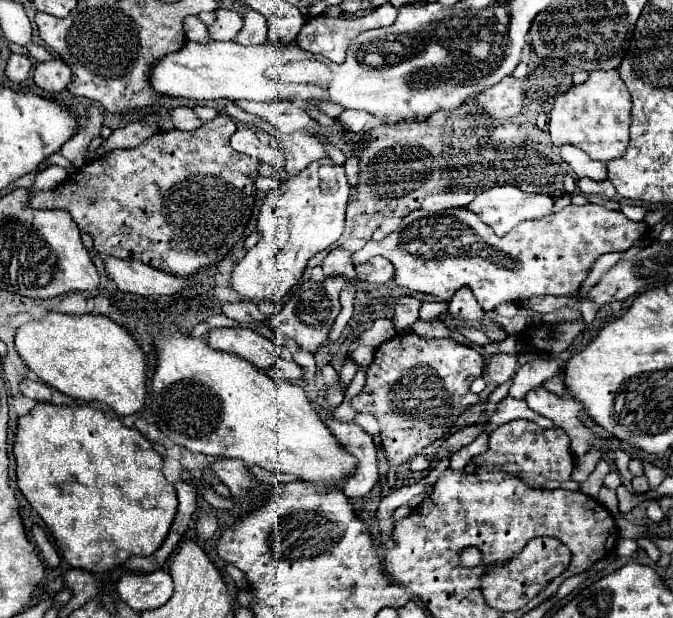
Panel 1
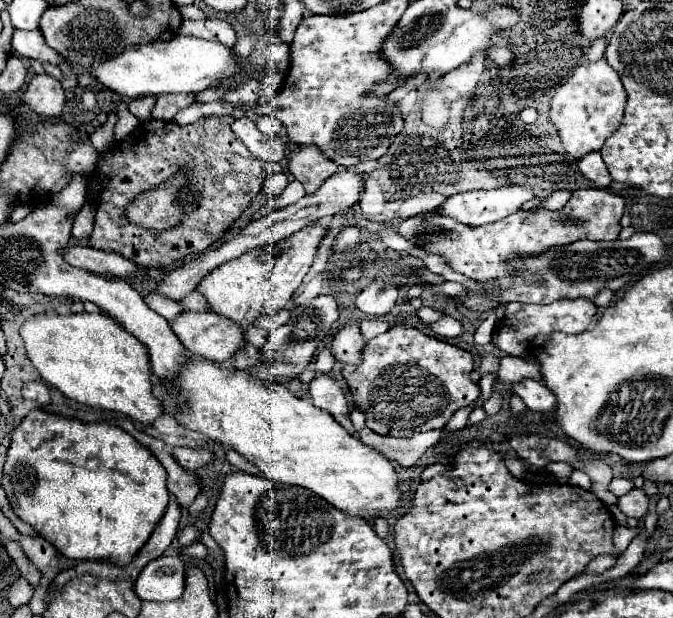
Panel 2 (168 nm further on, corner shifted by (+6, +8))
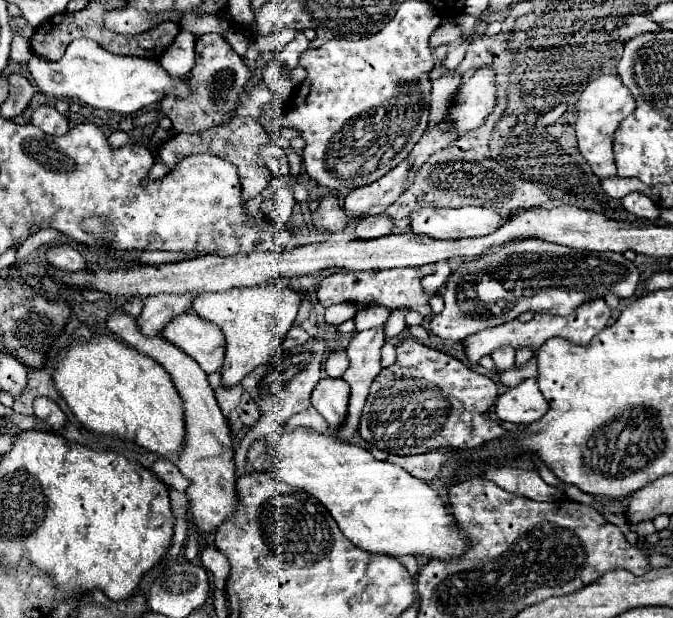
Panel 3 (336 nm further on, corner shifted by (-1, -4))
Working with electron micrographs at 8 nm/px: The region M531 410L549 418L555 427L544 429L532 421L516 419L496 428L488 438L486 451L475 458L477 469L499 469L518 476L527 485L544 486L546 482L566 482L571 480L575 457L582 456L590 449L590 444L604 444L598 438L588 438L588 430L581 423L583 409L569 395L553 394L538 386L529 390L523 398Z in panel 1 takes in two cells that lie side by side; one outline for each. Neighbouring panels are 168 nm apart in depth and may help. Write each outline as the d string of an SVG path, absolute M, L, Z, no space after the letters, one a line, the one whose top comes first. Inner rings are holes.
M538 386L529 390L523 398L531 410L534 410L542 417L549 418L555 427L564 430L571 441L571 451L574 457L579 457L590 449L590 444L604 444L598 438L588 438L588 430L581 423L583 409L581 404L577 403L569 395L553 394L544 388Z
M516 419L496 428L488 438L486 451L475 458L477 469L499 469L518 476L527 485L544 486L546 482L571 480L575 457L571 451L570 437L564 430L544 429L532 421Z

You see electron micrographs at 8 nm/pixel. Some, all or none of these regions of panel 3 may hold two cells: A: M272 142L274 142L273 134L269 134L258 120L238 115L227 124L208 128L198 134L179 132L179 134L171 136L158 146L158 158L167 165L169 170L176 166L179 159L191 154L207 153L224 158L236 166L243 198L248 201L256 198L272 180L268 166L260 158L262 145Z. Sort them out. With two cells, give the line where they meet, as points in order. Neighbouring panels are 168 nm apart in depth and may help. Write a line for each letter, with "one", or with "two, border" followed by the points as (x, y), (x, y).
A: one

